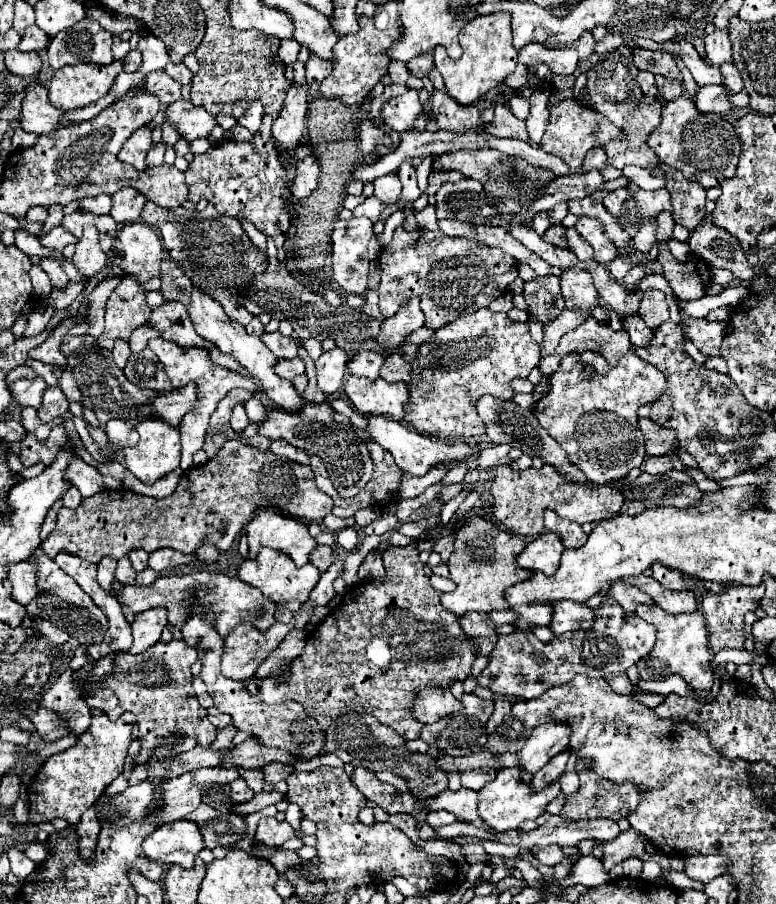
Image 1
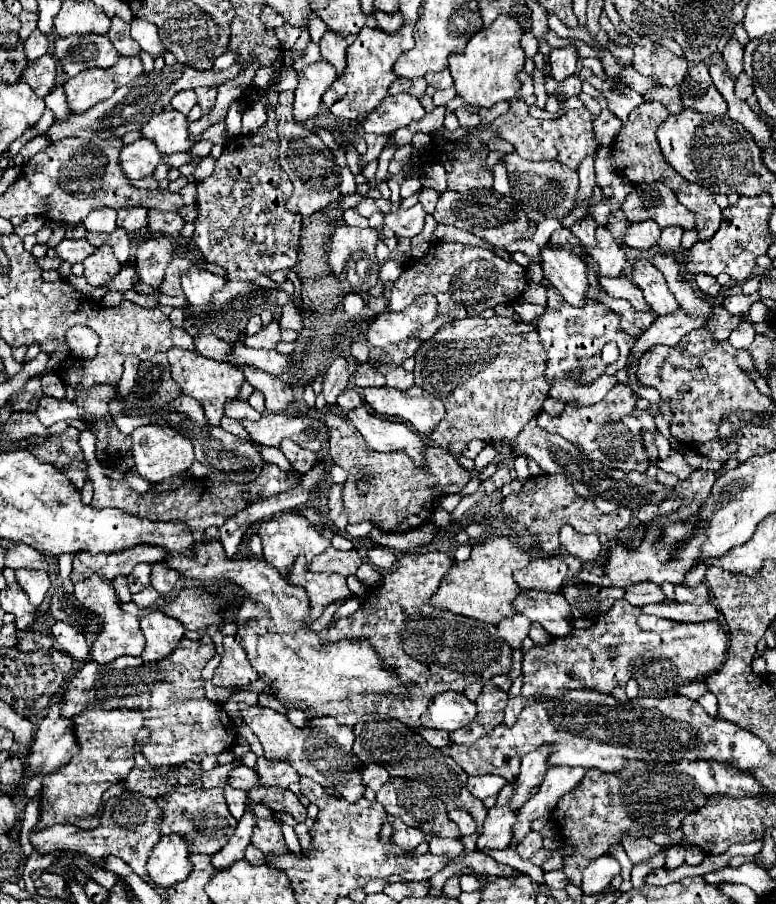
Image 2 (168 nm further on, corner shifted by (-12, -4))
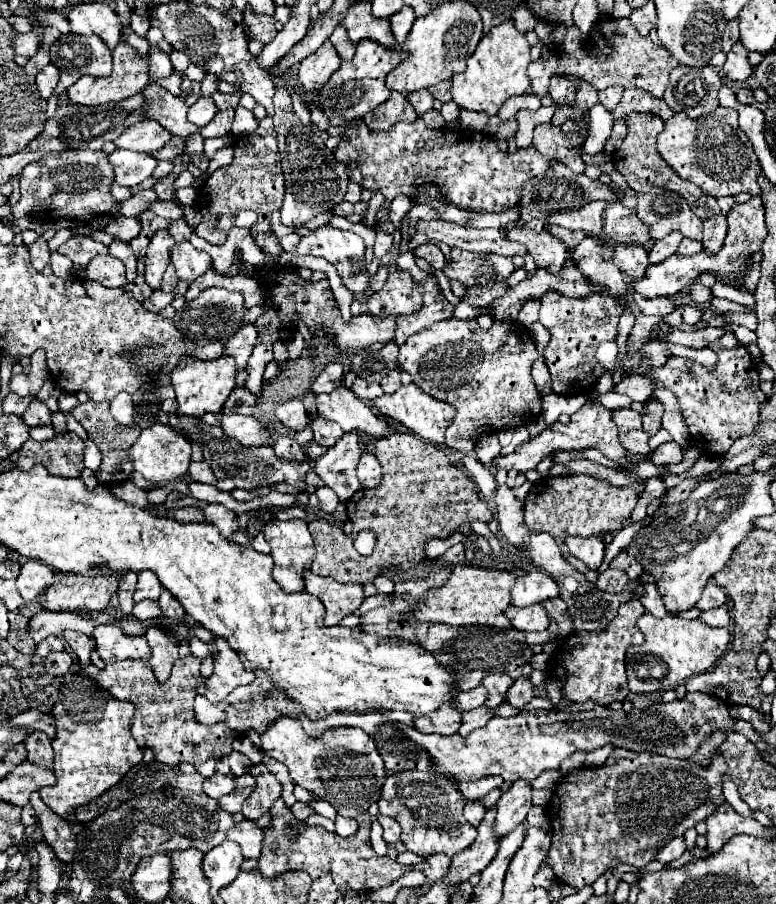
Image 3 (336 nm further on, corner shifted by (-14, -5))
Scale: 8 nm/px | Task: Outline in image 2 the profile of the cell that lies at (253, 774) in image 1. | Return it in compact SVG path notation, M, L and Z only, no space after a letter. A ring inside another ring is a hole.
M236 766L230 770L228 774L228 784L232 784L234 788L240 790L250 790L256 784L260 784L260 776L256 772L256 768L248 768L248 766Z

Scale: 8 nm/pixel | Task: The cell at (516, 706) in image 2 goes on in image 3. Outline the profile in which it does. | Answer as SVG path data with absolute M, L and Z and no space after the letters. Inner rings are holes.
M528 677L516 679L514 685L510 687L508 695L506 695L508 703L510 703L512 707L516 707L516 709L524 709L524 705L526 705L532 697L534 697L534 687L532 687L532 683L530 683Z

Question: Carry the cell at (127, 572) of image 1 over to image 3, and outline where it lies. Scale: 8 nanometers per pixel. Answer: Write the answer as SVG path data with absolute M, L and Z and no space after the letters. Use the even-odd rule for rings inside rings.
M144 571L138 575L138 585L136 585L136 593L134 593L134 603L150 599L150 601L158 601L162 593L162 585L158 581L158 577L152 571Z

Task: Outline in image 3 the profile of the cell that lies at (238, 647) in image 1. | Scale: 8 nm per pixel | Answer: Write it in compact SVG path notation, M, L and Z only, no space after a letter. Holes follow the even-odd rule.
M218 639L218 655L214 657L214 673L206 679L204 697L212 703L226 699L236 687L248 685L254 681L254 673L246 671L236 657L236 651L230 649L228 641Z

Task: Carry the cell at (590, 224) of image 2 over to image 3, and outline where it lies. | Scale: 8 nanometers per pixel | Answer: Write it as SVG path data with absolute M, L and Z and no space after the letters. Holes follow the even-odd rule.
M592 201L582 209L572 209L564 213L554 213L546 219L548 225L560 225L566 229L580 229L590 237L602 235L602 215L608 201Z

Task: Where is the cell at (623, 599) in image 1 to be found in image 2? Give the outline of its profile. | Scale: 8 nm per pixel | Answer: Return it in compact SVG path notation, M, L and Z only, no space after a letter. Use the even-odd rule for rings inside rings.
M666 600L658 604L646 604L642 606L644 614L654 614L660 618L676 620L676 622L702 622L702 620L716 620L718 608L714 604L686 604L686 602L676 602L676 600Z

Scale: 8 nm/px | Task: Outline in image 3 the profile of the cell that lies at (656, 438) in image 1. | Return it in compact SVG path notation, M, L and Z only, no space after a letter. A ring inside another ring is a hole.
M614 409L612 419L618 425L618 435L620 443L632 451L634 455L648 457L650 447L648 447L648 435L642 431L642 417L640 413L632 409Z

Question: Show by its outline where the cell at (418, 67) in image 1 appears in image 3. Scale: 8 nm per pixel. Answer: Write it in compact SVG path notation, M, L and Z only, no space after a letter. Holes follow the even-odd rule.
M442 81L442 83L436 83L432 85L430 93L434 95L434 99L442 101L442 103L448 103L452 97L450 97L450 81Z

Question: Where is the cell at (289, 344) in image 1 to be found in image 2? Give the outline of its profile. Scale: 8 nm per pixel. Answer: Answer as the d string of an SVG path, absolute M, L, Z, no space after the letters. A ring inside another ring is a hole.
M272 320L268 324L268 328L260 330L254 336L246 336L246 346L250 348L264 348L264 350L274 350L278 346L278 342L282 340L280 330L278 330L278 322Z

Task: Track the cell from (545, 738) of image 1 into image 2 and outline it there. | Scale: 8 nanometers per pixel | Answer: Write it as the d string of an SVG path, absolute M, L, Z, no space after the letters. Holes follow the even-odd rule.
M544 744L538 750L534 750L522 758L522 768L520 768L518 780L514 782L514 796L512 796L514 808L522 808L522 804L526 804L530 798L530 790L534 786L542 784L546 770L550 766L548 764L550 750L552 748L548 744Z

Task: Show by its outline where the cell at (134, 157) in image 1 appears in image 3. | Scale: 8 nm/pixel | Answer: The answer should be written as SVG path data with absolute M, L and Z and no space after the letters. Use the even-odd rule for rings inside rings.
M116 149L108 155L114 171L114 181L122 187L134 187L148 179L156 167L156 159L146 153L132 153L128 149Z

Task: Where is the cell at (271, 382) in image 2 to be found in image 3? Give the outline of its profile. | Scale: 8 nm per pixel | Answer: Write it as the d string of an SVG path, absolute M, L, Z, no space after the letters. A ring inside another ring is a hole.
M292 399L292 401L280 403L276 407L276 417L282 421L284 427L288 427L292 431L302 431L310 423L308 413L306 413L306 409L304 409L300 399Z

